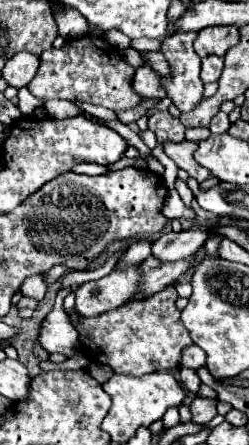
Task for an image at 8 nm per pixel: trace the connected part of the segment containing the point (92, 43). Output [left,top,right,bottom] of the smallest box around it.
[27,35,141,111]

